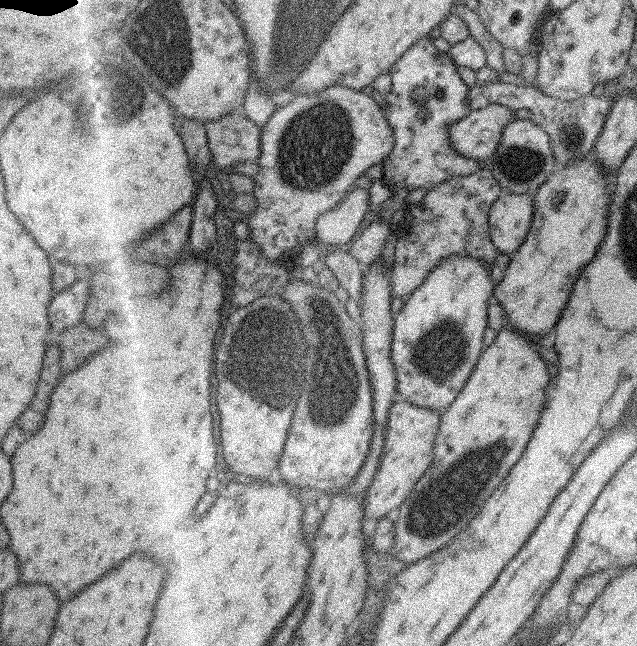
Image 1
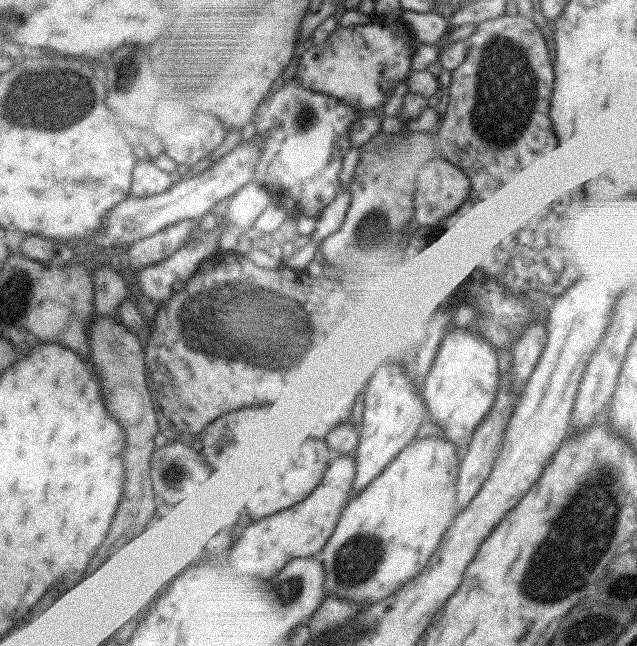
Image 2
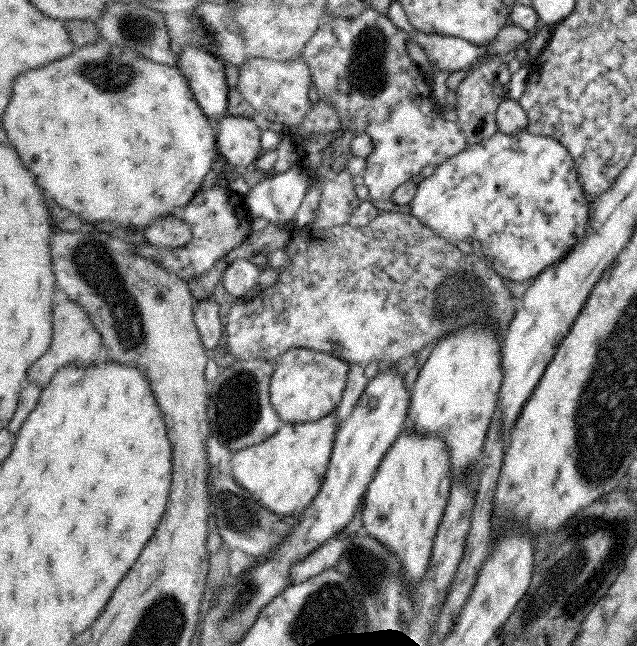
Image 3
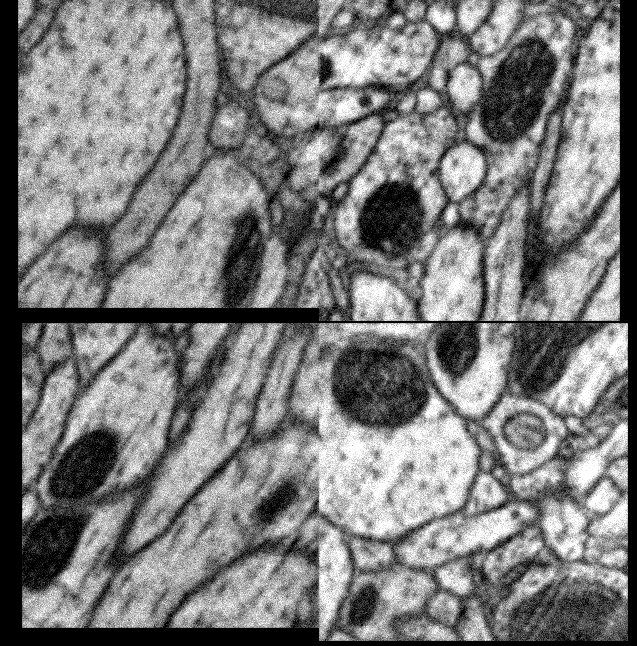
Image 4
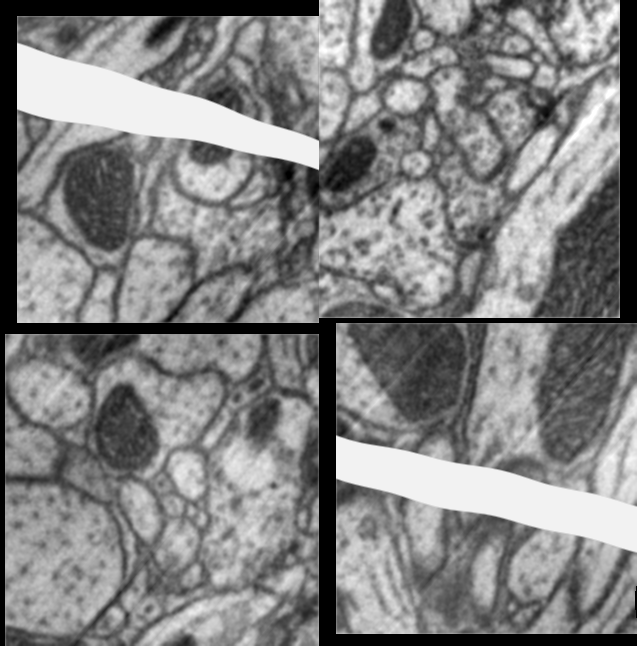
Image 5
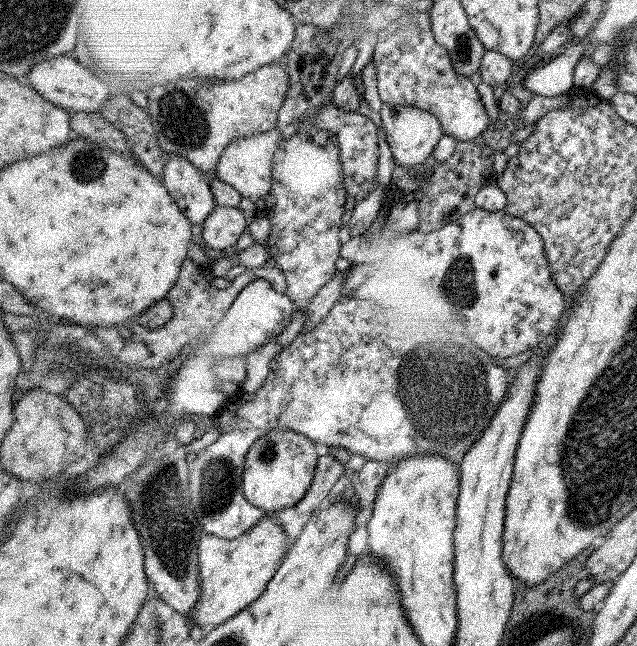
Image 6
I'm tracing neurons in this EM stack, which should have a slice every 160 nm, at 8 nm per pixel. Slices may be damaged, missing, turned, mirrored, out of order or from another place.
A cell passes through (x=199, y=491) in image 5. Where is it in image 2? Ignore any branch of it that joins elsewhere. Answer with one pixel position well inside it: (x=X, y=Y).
(x=190, y=136)

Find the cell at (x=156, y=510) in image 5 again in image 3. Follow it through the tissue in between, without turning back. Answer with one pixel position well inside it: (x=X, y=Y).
(x=204, y=70)

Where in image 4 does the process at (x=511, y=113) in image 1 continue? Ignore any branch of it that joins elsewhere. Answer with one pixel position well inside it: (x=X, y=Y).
(x=338, y=109)

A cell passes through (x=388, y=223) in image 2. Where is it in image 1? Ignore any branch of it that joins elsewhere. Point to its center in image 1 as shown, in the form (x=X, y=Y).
(x=455, y=218)

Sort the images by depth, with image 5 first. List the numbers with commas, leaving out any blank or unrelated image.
5, 6, 3, 2, 4, 1

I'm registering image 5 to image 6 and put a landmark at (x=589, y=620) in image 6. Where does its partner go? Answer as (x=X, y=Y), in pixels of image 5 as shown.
(x=532, y=615)

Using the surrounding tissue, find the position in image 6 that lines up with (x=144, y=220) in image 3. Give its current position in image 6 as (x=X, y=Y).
(x=119, y=298)

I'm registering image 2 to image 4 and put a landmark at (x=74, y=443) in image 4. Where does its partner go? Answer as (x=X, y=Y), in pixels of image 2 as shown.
(x=366, y=506)

